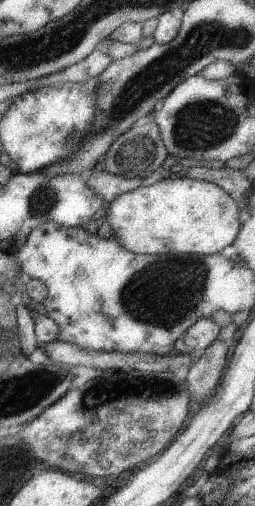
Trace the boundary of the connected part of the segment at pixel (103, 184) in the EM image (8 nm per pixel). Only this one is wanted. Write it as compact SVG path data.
M96 170L91 172L86 179L88 188L96 190L100 198L104 198L105 204L110 204L116 196L131 192L138 187L142 187L142 178L124 178L121 175L113 175L106 170Z

